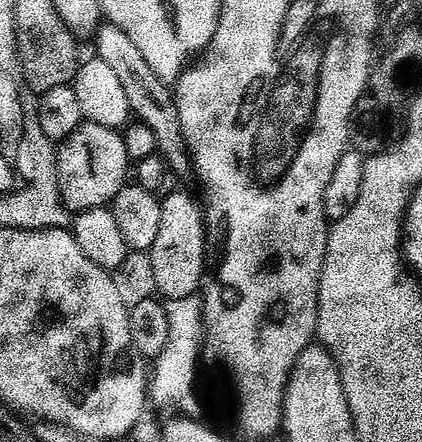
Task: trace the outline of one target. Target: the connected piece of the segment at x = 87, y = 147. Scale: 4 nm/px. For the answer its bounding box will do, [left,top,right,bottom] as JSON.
[58,123,127,213]

